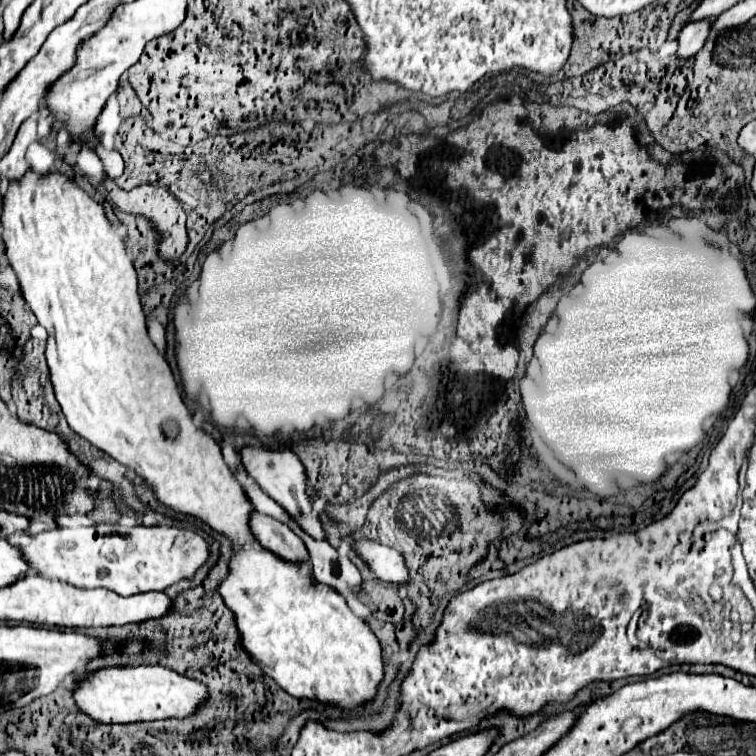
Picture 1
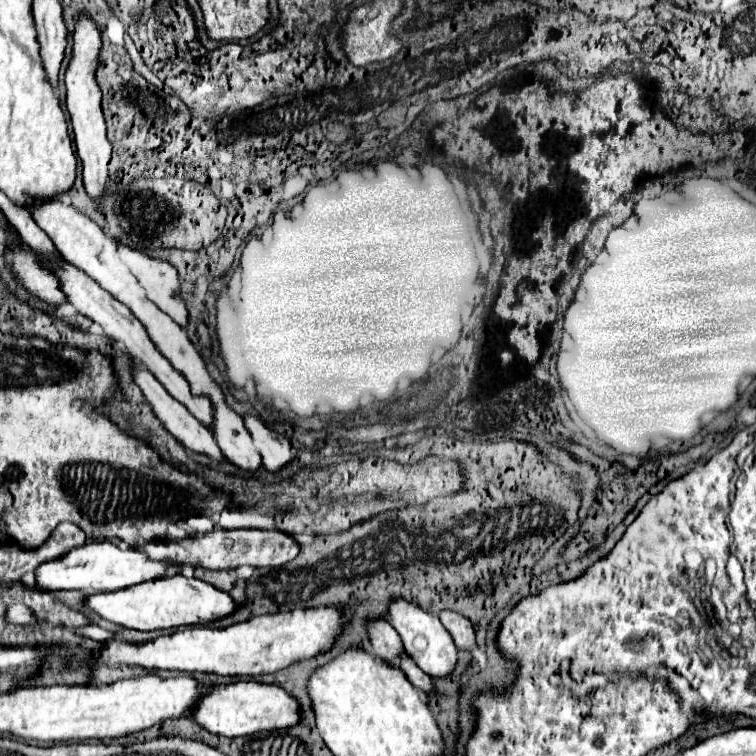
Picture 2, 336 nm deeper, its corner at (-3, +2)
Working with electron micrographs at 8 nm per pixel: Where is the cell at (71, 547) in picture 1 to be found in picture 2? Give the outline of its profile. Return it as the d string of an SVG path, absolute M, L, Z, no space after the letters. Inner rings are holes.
M223 530L223 532L209 532L203 536L195 536L191 544L159 540L159 542L143 544L137 550L145 552L147 556L153 556L153 560L173 560L179 566L199 564L203 568L223 570L223 568L237 568L243 564L251 564L257 568L283 566L299 554L299 544L295 542L291 534L281 532L281 530Z

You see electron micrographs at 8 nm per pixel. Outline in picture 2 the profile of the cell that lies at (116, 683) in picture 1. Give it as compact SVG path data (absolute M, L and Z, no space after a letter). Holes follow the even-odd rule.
M241 680L235 684L219 684L201 700L201 704L193 710L191 718L205 726L211 734L221 734L227 738L235 736L249 736L263 730L287 730L299 724L301 720L301 706L295 696L283 690L277 684L259 684L253 680Z

